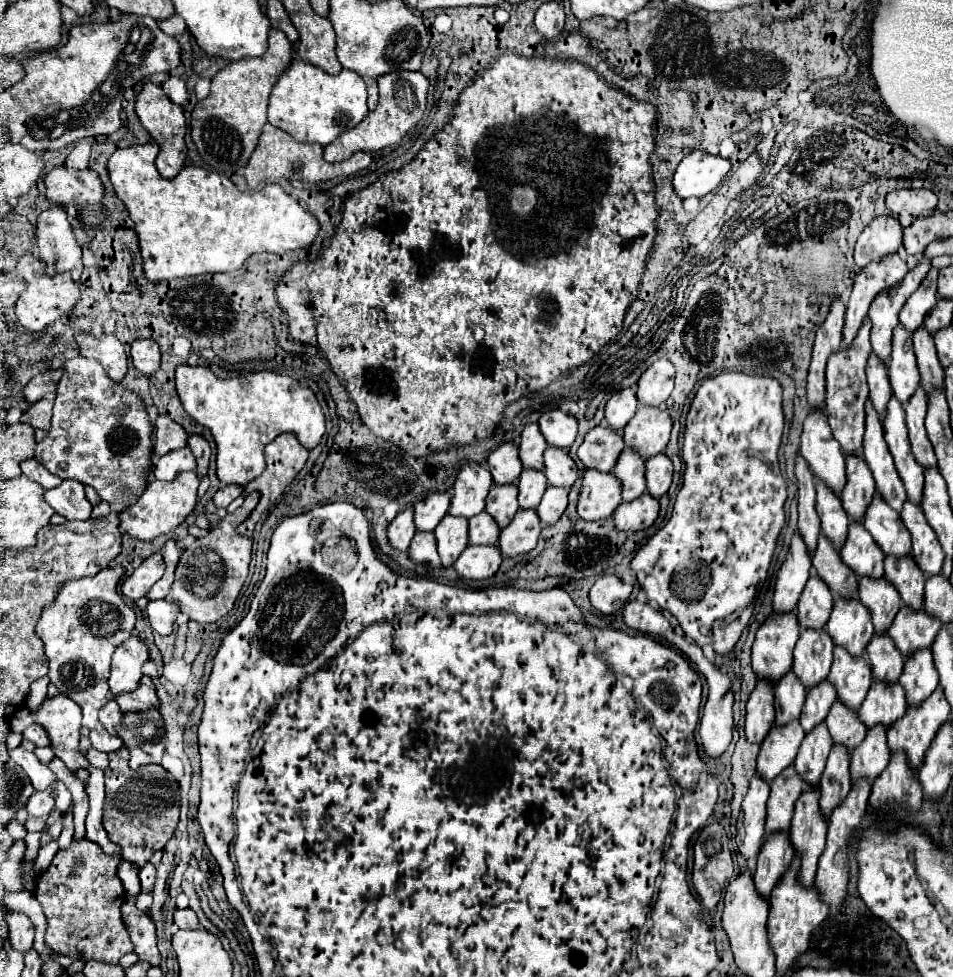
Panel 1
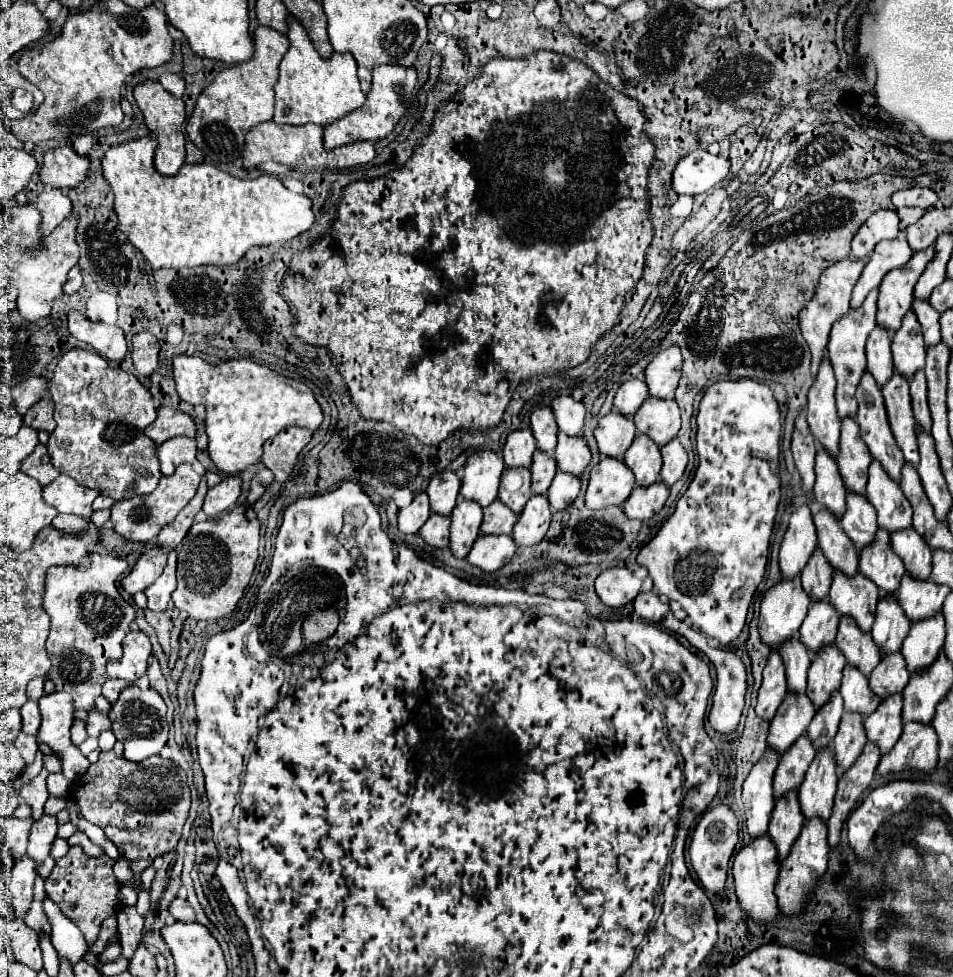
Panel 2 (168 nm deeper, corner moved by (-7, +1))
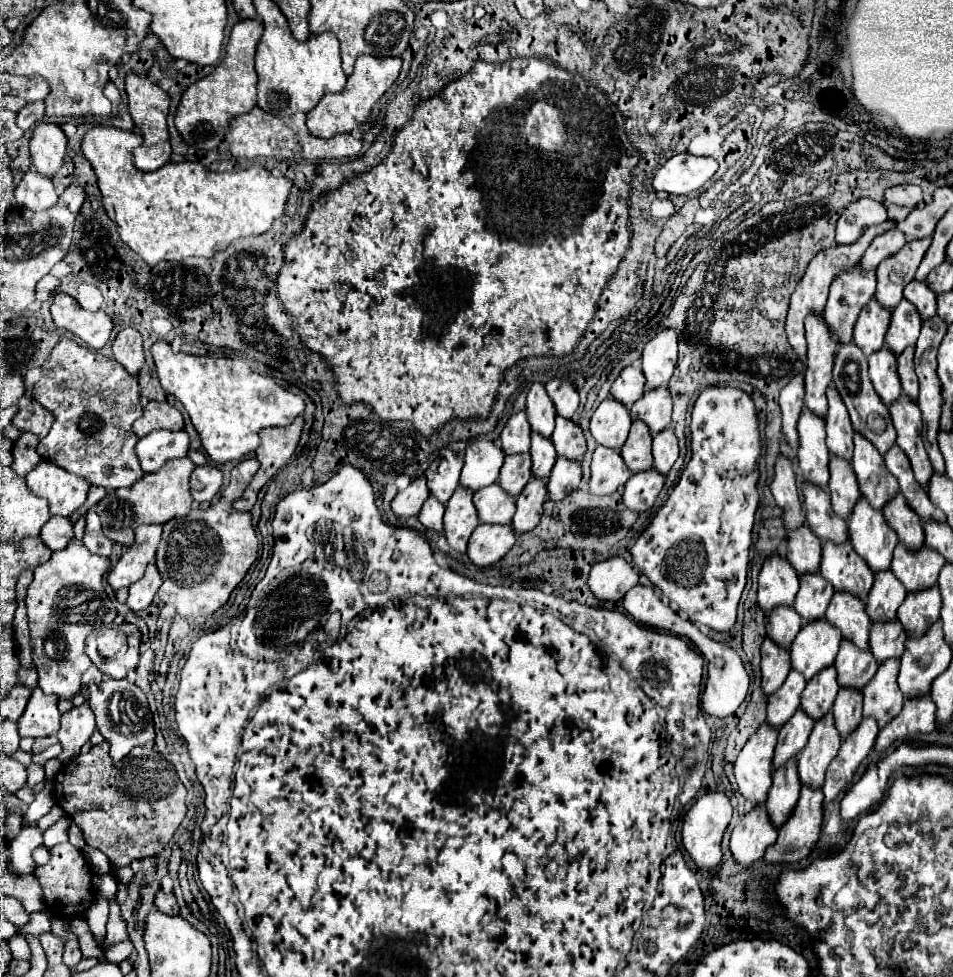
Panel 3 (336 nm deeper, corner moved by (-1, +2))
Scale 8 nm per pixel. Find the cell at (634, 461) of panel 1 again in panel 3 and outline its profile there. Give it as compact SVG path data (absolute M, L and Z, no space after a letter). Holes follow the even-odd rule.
M640 420L632 422L626 444L622 446L622 458L630 472L644 472L652 468L652 436L648 426Z

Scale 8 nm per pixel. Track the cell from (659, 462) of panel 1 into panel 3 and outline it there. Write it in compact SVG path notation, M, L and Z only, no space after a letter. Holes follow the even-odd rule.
M664 428L660 434L654 436L652 454L654 454L654 468L666 476L678 458L678 438L672 428Z

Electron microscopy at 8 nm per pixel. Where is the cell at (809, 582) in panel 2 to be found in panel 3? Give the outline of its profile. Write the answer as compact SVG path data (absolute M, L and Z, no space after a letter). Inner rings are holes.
M800 526L796 530L786 532L788 552L786 558L792 562L798 574L804 572L816 572L822 560L822 542L808 530L808 526Z

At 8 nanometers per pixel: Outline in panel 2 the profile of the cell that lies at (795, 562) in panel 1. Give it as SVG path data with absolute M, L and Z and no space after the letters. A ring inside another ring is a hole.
M806 501L800 509L792 513L788 531L782 539L782 547L780 547L782 579L798 577L816 547L818 547L816 527L814 527L812 513Z

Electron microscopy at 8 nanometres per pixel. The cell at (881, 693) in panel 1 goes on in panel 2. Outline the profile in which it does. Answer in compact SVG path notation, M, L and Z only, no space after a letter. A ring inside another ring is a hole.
M894 653L882 657L880 665L874 669L868 683L870 683L870 691L874 691L874 695L878 695L880 701L884 701L896 693L902 693L908 681L910 681L910 673L906 669L906 661L902 653Z

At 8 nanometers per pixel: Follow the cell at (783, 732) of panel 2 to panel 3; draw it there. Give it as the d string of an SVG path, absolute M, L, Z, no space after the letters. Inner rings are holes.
M790 670L786 682L776 690L776 694L768 696L768 724L780 728L792 714L800 708L800 694L806 688L806 680L800 672Z

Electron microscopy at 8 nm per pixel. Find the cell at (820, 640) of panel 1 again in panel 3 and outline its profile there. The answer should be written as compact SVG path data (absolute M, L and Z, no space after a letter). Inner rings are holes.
M818 572L804 574L804 578L800 578L800 590L796 594L794 608L806 622L824 618L832 594L832 586L828 586L828 582L824 582L824 578L820 578Z

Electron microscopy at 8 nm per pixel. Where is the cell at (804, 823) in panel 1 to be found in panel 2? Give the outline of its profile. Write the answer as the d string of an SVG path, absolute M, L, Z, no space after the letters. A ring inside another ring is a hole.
M830 749L818 751L806 773L804 783L798 789L800 809L806 819L818 817L824 823L828 823L830 807L834 805L836 783L838 783L838 771L832 751Z

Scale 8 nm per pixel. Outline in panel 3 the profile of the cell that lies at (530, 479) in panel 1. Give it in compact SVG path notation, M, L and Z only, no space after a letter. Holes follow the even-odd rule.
M532 432L532 474L536 478L548 478L554 462L556 462L556 448L552 446L550 438Z

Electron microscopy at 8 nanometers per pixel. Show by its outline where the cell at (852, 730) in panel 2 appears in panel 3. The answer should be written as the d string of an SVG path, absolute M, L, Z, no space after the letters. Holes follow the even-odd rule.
M840 690L832 706L840 736L848 736L862 720L862 690Z

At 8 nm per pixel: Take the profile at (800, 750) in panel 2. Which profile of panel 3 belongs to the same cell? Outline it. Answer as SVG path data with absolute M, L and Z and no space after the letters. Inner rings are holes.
M798 710L792 716L792 722L788 722L788 726L784 726L784 730L780 730L778 734L778 744L774 752L774 768L782 766L786 760L800 754L800 750L808 742L812 726L814 726L812 718L808 718L802 710Z

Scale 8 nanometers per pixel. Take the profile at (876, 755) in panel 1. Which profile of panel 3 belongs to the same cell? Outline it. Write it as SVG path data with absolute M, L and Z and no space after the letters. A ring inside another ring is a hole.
M890 658L878 666L876 676L864 686L864 716L876 718L878 726L884 728L894 716L900 714L904 696L900 694L896 674L900 670L900 658Z

